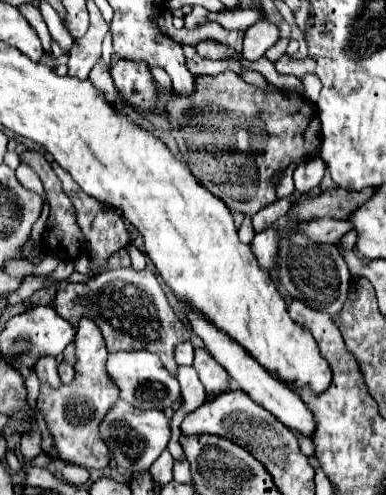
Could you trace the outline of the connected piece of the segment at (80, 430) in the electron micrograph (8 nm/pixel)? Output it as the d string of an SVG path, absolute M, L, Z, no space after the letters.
M81 316L79 332L75 338L75 380L71 384L61 384L59 388L51 388L49 384L41 384L37 408L47 420L47 426L53 434L55 450L59 450L59 458L83 468L105 468L109 464L109 450L99 434L99 426L105 420L107 412L119 400L117 386L109 382L109 374L105 374L105 358L109 352L105 350L105 340L97 328L97 324Z

